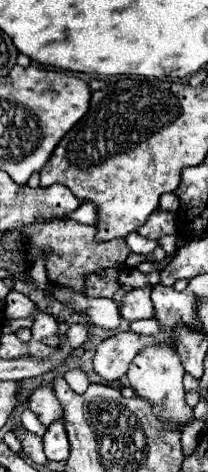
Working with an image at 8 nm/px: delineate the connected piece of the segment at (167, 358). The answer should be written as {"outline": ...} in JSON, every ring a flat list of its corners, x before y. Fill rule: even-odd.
{"outline":[[164,343,144,347,144,351,140,351,136,355,136,359,132,361,132,365,128,369,130,387,140,397,148,399,154,405,154,413,166,423,166,427,170,427,174,423,180,423,184,427,192,419,192,409,184,401,182,377,184,377,184,367,182,367,180,355,172,347,168,347]]}

